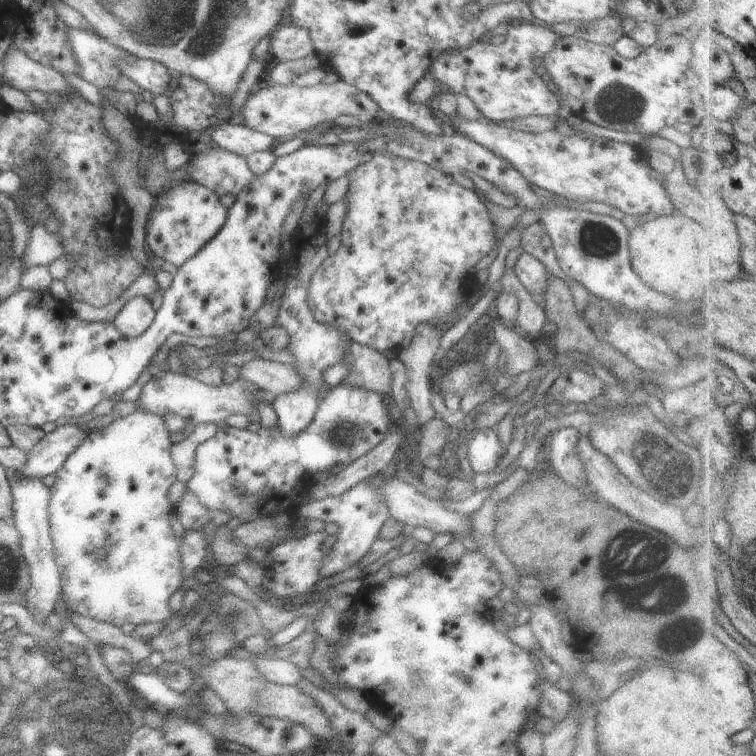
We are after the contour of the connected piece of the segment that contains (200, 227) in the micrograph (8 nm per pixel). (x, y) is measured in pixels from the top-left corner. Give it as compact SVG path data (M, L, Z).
M192 180L182 181L154 201L145 225L145 240L158 257L179 267L206 246L225 225L226 217L227 208L211 188Z

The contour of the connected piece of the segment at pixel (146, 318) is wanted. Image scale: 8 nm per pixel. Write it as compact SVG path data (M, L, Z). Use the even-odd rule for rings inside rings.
M136 296L124 304L113 323L122 336L135 337L152 324L156 313L150 298Z

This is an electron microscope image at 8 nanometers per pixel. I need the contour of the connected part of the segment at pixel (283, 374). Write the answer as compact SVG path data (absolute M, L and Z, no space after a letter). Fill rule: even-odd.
M256 358L244 364L239 377L256 383L260 390L277 396L293 392L301 386L299 372L288 363Z

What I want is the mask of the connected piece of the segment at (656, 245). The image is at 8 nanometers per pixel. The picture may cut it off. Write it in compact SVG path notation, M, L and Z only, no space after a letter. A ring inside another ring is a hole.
M707 193L703 196L706 219L695 221L680 214L660 216L650 222L644 222L646 218L630 221L632 268L644 278L644 282L648 282L648 286L680 300L696 300L698 292L704 290L702 286L709 288L736 281L745 270L737 216L719 193ZM662 266L666 268L664 272L660 272Z

